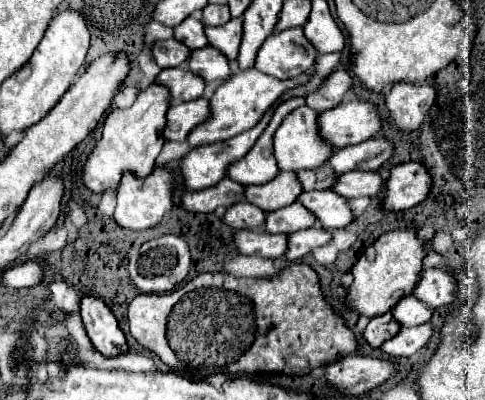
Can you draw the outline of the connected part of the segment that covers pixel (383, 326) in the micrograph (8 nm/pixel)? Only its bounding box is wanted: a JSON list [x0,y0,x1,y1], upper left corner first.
[364,312,400,348]

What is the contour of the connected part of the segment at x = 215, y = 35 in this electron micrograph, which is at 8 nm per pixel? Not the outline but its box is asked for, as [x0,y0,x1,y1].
[206,18,242,60]

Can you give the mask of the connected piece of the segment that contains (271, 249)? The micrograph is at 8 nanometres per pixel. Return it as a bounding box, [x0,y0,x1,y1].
[236,230,288,258]

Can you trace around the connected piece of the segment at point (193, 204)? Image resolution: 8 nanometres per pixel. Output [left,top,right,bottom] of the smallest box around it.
[182,178,244,212]

